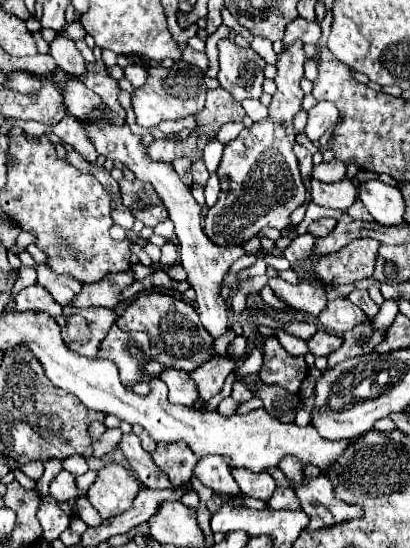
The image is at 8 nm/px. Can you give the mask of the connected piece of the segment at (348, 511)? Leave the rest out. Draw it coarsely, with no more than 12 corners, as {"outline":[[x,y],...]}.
{"outline":[[293,455],[277,467],[315,531],[361,515],[333,495],[325,475],[307,479]]}

